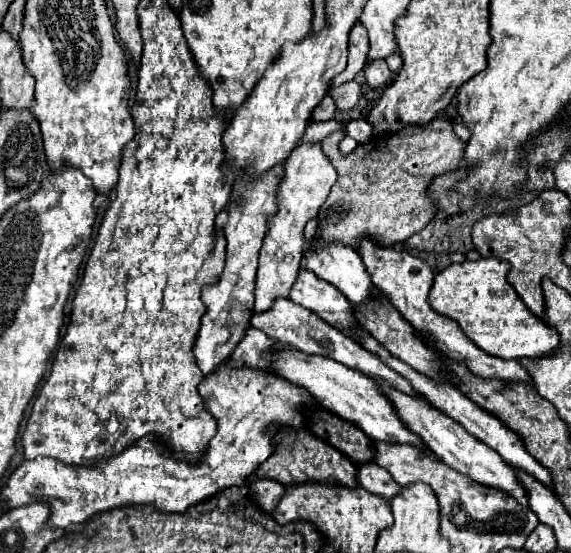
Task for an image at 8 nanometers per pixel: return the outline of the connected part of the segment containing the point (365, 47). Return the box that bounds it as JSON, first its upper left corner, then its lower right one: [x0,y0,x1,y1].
[329,22,369,86]

